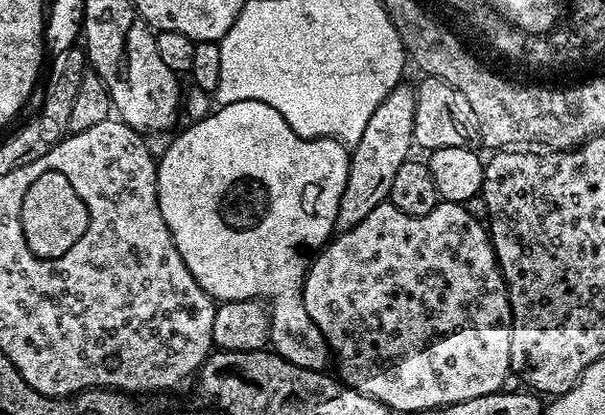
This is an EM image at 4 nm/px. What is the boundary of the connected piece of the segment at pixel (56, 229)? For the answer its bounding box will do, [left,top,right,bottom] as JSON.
[20,171,88,257]

